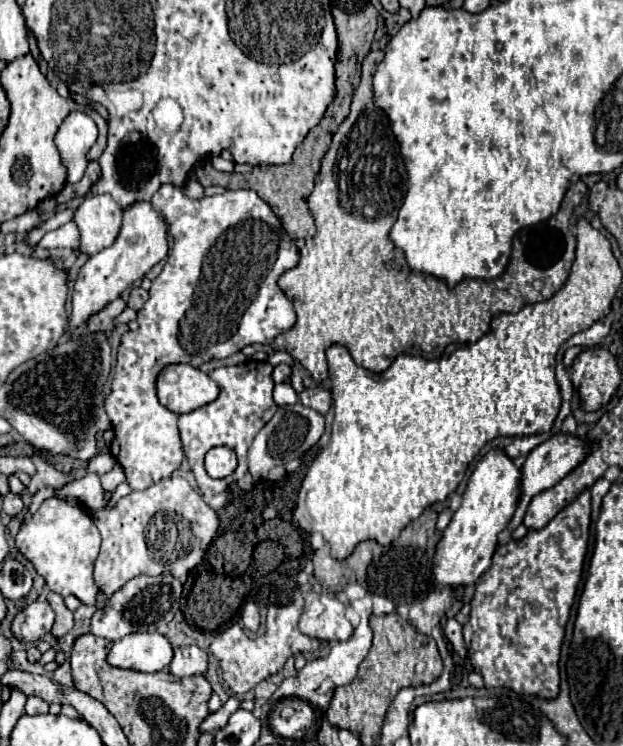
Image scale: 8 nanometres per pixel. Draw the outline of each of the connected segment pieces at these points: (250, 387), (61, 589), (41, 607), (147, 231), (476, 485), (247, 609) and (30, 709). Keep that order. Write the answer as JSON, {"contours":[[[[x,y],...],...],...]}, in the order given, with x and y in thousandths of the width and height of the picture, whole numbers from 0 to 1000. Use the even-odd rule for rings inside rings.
{"contours":[[[[398,483],[395,488],[382,488],[382,491],[356,491],[356,493],[347,493],[337,501],[337,507],[343,512],[350,512],[353,531],[343,539],[318,547],[311,552],[292,555],[286,560],[295,606],[299,606],[302,622],[308,625],[308,633],[315,638],[318,654],[324,657],[327,665],[343,665],[350,660],[360,660],[369,646],[382,646],[392,635],[398,635],[398,601],[401,601],[404,590],[411,587],[411,582],[427,571],[427,566],[446,550],[446,544],[437,534],[440,509],[437,509],[437,491],[430,485]],[[343,598],[366,598],[379,606],[382,627],[369,641],[340,643],[331,635],[327,609]]],[[[80,668],[32,708],[26,718],[26,735],[74,777],[80,791],[93,794],[96,799],[116,796],[138,812],[154,810],[157,786],[151,783],[148,761],[161,740],[161,713],[144,686],[116,678],[100,668]]],[[[55,804],[39,818],[32,818],[19,831],[19,853],[32,861],[58,861],[67,858],[87,836],[87,818],[77,804]]],[[[215,271],[199,282],[199,298],[193,306],[193,314],[186,324],[167,335],[161,335],[154,343],[144,343],[141,351],[128,359],[128,367],[119,381],[116,394],[116,426],[112,426],[112,442],[122,445],[128,437],[138,434],[138,429],[164,416],[177,402],[189,399],[199,386],[205,386],[212,378],[228,375],[231,367],[254,354],[270,340],[270,300],[260,292],[260,287],[241,273],[241,271]]],[[[809,601],[787,603],[758,633],[738,681],[729,686],[719,708],[709,716],[700,737],[700,788],[761,783],[787,759],[790,743],[799,732],[799,716],[815,705],[835,670],[838,627],[809,606]]],[[[395,807],[388,812],[388,820],[385,820],[385,831],[392,836],[395,845],[401,847],[411,847],[414,839],[417,839],[417,823],[414,823],[414,812],[408,807]]],[[[45,933],[40,944],[40,956],[45,958],[74,957],[79,944],[59,933]]]]}

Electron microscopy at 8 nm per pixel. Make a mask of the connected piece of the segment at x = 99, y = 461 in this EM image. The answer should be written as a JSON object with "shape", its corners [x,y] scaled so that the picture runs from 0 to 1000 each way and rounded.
{"shape":[[[157,611],[157,614],[144,617],[144,622],[141,622],[138,630],[151,633],[151,635],[170,635],[180,625],[183,625],[183,614],[164,614],[164,611]]]}

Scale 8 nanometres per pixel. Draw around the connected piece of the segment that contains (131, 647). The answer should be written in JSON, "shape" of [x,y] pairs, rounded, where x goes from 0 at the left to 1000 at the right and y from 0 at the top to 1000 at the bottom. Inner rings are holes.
{"shape":[[[218,847],[183,861],[173,877],[173,887],[189,895],[209,895],[222,901],[257,901],[273,893],[279,869],[266,853],[247,847]]]}

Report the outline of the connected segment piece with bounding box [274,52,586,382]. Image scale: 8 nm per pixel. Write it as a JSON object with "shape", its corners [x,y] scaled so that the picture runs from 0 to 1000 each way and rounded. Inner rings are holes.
{"shape":[[[594,70],[581,83],[581,110],[565,129],[562,153],[533,182],[533,196],[517,214],[504,257],[494,265],[498,284],[507,292],[507,314],[482,335],[478,357],[456,365],[446,375],[449,389],[472,408],[478,429],[462,445],[449,448],[449,453],[440,458],[440,469],[459,469],[501,501],[504,512],[517,512],[526,505],[522,471],[530,461],[555,464],[575,491],[597,499],[616,499],[645,472],[700,483],[726,458],[764,458],[787,442],[787,432],[796,421],[831,418],[841,408],[880,402],[892,389],[902,386],[921,351],[925,319],[915,311],[915,290],[921,273],[928,273],[941,260],[941,247],[931,241],[912,252],[892,290],[828,314],[819,351],[799,373],[751,373],[729,386],[719,386],[716,378],[700,370],[658,362],[645,335],[636,335],[632,324],[626,322],[626,308],[639,292],[639,282],[655,255],[655,236],[648,212],[642,206],[642,193],[626,172],[626,161],[607,142],[600,142],[597,105],[600,88],[613,83],[613,75],[613,70]],[[857,375],[870,378],[870,389],[854,383]]]}

